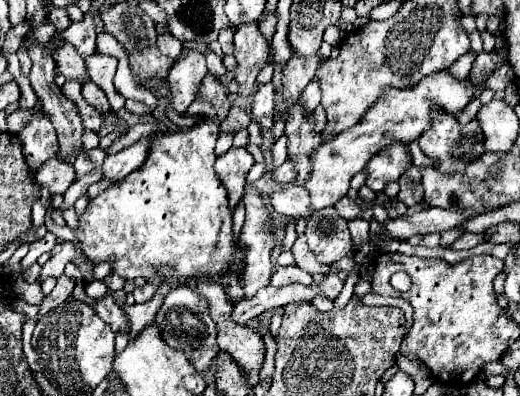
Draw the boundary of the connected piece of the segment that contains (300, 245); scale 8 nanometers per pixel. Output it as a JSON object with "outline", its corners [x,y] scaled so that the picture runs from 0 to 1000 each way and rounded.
{"outline":[[[573,596],[573,606],[565,611],[562,621],[562,641],[565,641],[565,657],[569,657],[569,672],[588,682],[592,692],[635,692],[638,687],[638,672],[635,667],[619,667],[608,657],[608,646],[596,636],[592,616],[588,616],[588,601],[585,596]]]}

